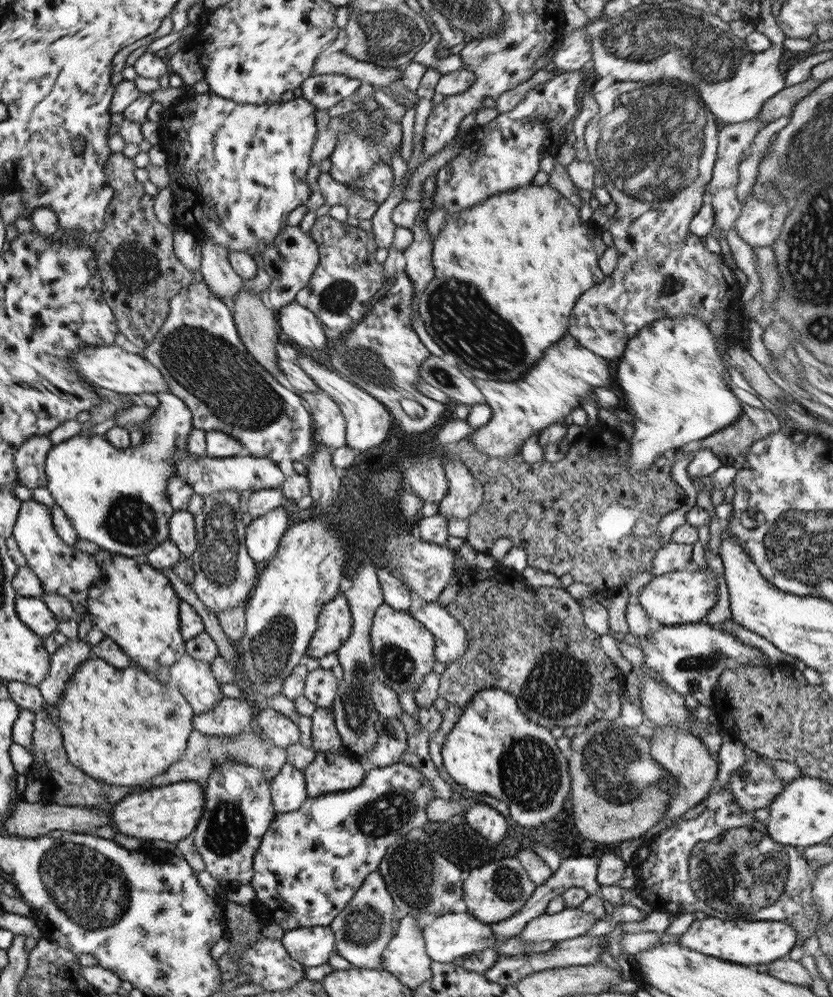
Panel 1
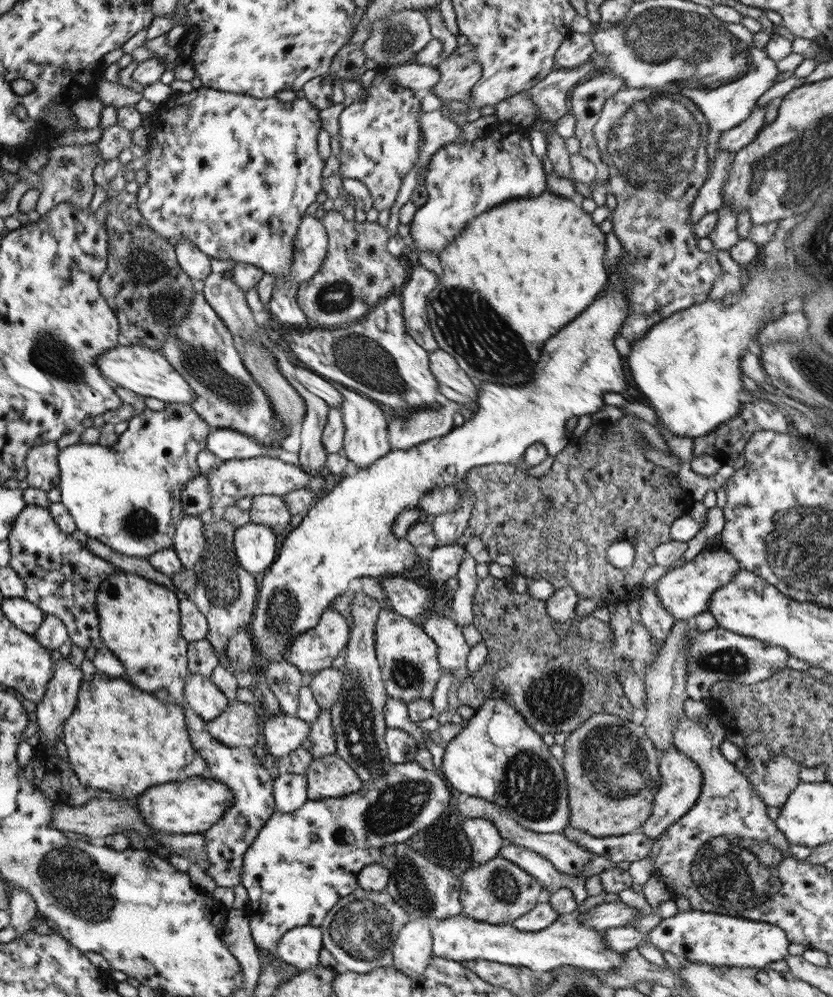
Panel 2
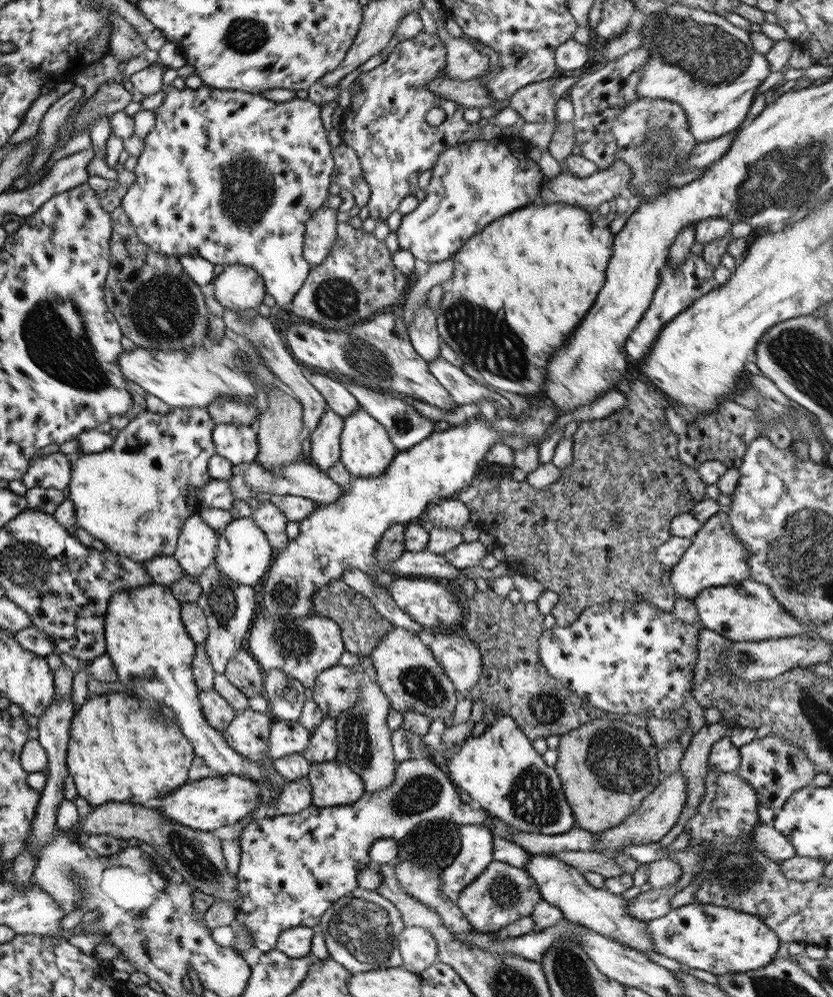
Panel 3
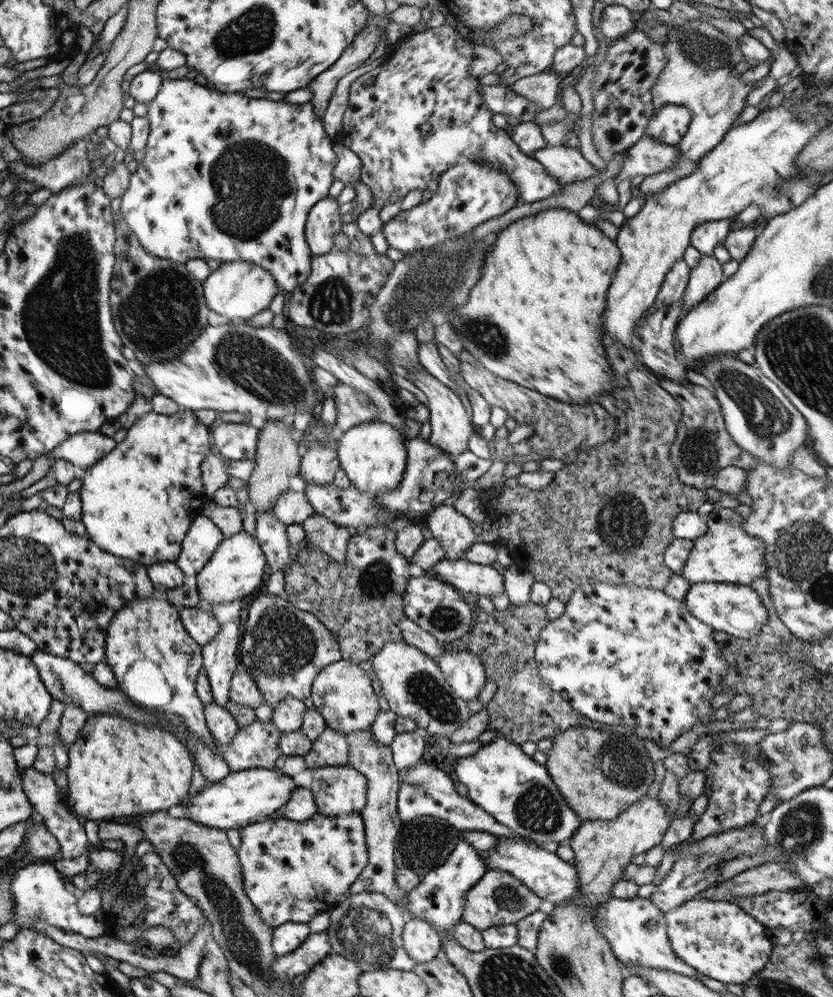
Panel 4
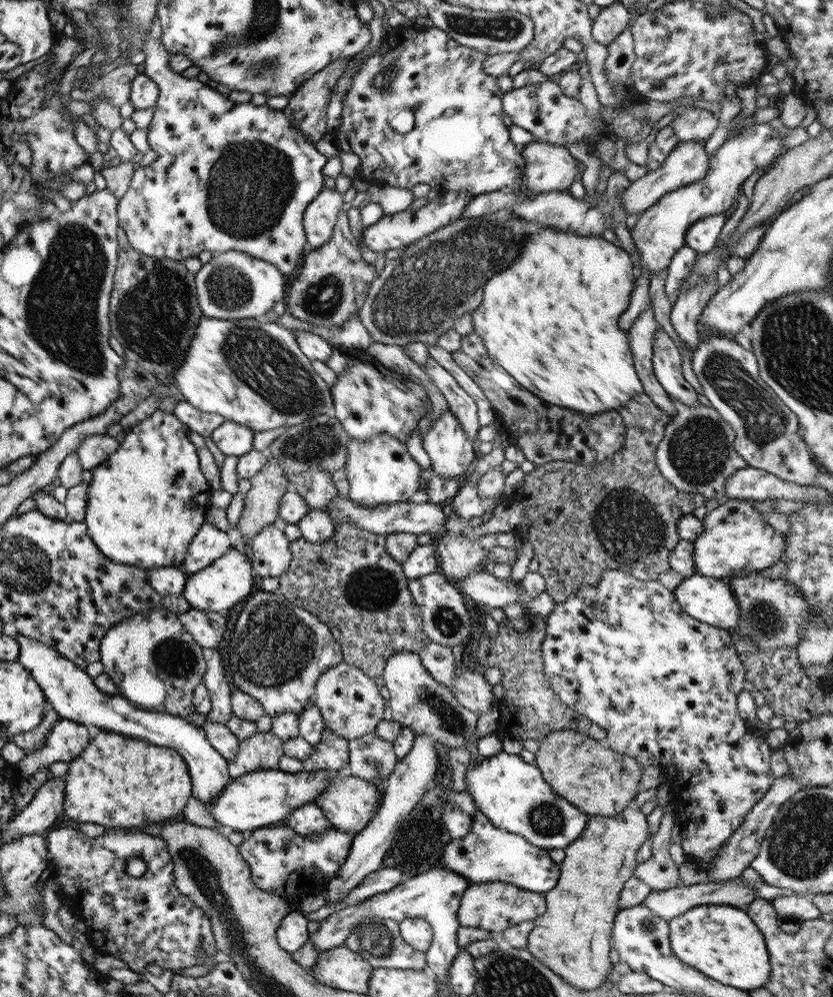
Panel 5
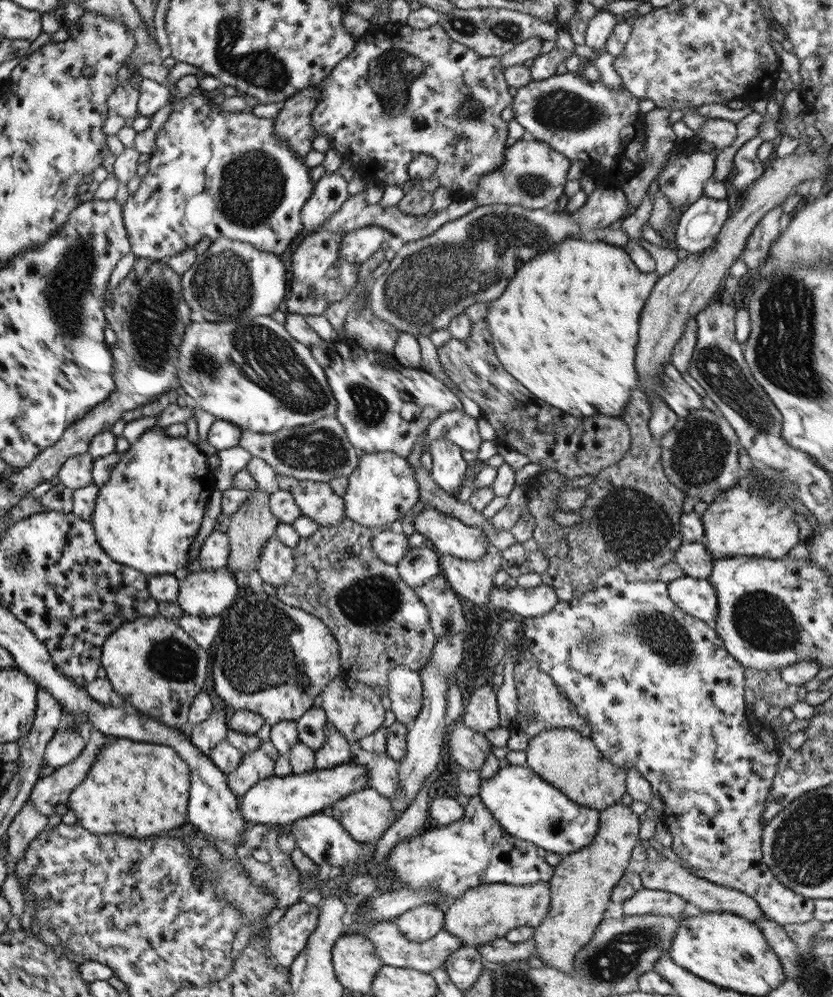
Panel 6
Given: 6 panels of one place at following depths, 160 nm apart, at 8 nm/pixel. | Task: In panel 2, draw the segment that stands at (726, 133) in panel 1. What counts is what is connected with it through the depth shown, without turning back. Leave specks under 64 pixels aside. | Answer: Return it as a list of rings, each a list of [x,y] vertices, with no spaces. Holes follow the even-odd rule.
[[[716,151],[711,176],[706,179],[702,187],[697,191],[694,201],[690,206],[688,223],[691,229],[701,217],[709,212],[717,211],[722,206],[720,190],[724,180],[727,178],[728,166],[733,157],[733,152]]]

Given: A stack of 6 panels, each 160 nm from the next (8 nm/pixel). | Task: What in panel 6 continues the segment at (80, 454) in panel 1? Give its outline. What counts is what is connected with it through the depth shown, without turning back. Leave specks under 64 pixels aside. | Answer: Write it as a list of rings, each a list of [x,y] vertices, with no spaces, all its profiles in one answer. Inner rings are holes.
[[[156,425],[148,428],[133,444],[129,446],[127,451],[123,452],[123,454],[119,454],[119,462],[115,465],[115,469],[111,470],[109,480],[97,490],[95,506],[89,520],[91,527],[93,528],[93,536],[95,536],[96,541],[103,549],[103,552],[105,552],[113,562],[118,562],[119,564],[123,564],[123,566],[130,566],[146,576],[155,574],[172,574],[175,570],[185,566],[187,562],[187,552],[189,552],[189,545],[193,542],[193,538],[195,538],[195,535],[201,526],[205,503],[209,500],[209,497],[214,490],[214,472],[206,463],[206,456],[202,454],[198,448],[193,446],[186,437],[170,437],[165,435],[164,429],[165,428]]]

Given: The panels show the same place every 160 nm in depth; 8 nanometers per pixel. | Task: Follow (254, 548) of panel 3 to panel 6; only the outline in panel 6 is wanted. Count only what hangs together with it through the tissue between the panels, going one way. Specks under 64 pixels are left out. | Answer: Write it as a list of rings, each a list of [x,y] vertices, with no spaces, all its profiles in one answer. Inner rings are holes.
[[[225,568],[193,571],[179,581],[175,602],[183,614],[218,616],[232,605],[238,592],[238,580]]]

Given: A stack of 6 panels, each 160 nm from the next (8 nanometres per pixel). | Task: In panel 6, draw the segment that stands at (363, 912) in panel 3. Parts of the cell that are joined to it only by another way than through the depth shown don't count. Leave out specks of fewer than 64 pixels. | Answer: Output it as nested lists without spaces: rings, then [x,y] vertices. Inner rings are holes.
[[[378,921],[375,925],[369,927],[369,931],[363,935],[369,939],[375,948],[375,956],[381,960],[385,966],[393,966],[393,968],[411,968],[418,972],[431,973],[433,969],[444,965],[445,960],[449,954],[459,950],[463,943],[455,937],[451,937],[447,931],[439,931],[433,938],[428,939],[426,942],[410,942],[407,941],[397,929],[393,921]]]

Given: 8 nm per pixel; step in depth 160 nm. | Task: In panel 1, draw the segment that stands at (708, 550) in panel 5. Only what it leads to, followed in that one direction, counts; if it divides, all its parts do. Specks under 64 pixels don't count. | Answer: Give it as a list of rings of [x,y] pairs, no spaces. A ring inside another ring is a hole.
[[[709,567],[699,569],[687,569],[676,571],[670,570],[665,574],[653,576],[648,584],[641,588],[638,597],[633,600],[633,604],[639,604],[648,616],[651,623],[659,625],[684,625],[689,623],[699,623],[704,621],[707,611],[715,604],[717,600],[717,578]]]

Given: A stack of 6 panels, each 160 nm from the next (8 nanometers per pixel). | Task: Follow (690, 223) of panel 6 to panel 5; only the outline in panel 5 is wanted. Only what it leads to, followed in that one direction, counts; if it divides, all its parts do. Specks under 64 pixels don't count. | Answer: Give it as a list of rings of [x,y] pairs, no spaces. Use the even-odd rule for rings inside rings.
[[[724,212],[707,215],[699,218],[699,220],[695,219],[695,222],[686,228],[685,245],[699,255],[713,251],[718,242],[717,236],[719,236],[725,220]]]

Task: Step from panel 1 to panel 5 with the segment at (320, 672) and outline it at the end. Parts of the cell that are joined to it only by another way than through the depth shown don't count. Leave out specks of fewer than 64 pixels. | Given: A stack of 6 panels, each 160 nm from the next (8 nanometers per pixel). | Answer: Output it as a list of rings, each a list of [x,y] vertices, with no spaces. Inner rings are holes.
[[[343,662],[328,668],[319,676],[312,699],[319,709],[324,728],[348,741],[373,733],[386,707],[384,692],[377,688],[373,680],[353,665]]]

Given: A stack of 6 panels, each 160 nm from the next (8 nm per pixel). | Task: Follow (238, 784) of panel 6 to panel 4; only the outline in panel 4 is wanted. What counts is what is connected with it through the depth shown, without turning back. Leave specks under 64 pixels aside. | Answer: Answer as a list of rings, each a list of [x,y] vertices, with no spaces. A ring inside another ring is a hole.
[[[254,719],[251,725],[237,728],[232,739],[219,750],[230,772],[250,768],[271,769],[282,754],[278,736],[273,722]]]

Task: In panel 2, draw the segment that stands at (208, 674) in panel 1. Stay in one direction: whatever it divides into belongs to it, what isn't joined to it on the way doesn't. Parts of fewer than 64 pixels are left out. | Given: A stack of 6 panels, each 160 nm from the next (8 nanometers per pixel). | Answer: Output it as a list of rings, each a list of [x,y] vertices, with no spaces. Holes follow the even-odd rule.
[[[188,672],[183,685],[185,702],[204,721],[217,718],[225,710],[229,699],[210,681],[209,676]]]

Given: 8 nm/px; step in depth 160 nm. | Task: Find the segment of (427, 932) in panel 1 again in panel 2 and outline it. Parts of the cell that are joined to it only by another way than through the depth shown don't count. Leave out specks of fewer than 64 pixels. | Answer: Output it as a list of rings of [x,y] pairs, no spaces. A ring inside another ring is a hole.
[[[576,911],[557,915],[557,918],[543,930],[537,932],[519,931],[511,924],[489,925],[477,922],[464,913],[439,920],[431,932],[432,957],[451,961],[471,962],[487,960],[503,965],[525,967],[541,974],[561,966],[573,966],[587,971],[609,971],[623,963],[623,954],[617,954],[605,946],[599,930],[581,926]]]

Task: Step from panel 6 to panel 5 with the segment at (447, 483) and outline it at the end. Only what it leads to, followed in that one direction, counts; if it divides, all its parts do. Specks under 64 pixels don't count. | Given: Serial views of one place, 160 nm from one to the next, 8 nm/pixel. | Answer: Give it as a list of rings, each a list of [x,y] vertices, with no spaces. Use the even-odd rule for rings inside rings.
[[[451,410],[440,414],[427,429],[422,438],[423,450],[427,452],[431,461],[431,468],[434,474],[443,479],[464,477],[471,470],[475,461],[471,440],[466,438],[463,429],[456,418],[451,414]]]

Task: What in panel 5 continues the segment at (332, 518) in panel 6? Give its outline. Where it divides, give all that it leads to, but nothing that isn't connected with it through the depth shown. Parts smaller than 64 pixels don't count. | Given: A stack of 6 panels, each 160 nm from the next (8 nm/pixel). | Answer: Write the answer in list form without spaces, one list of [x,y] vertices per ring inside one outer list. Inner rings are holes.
[[[309,469],[301,475],[293,475],[289,477],[290,489],[297,495],[301,496],[311,510],[327,511],[327,506],[333,497],[337,496],[331,474],[323,469]]]

